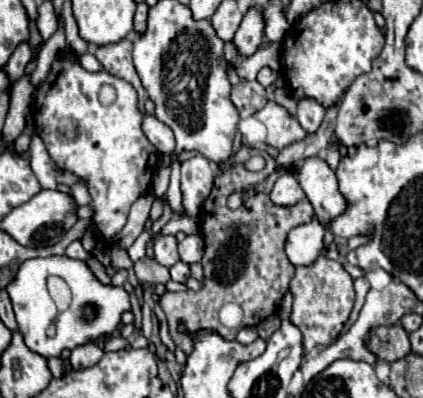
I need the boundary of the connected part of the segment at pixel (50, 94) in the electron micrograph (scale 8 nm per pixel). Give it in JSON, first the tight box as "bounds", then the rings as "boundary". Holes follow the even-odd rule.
{"bounds":[33,57,159,239],"boundary":[[[61,57],[61,59],[53,61],[49,75],[45,77],[45,81],[41,81],[37,85],[35,93],[37,95],[35,95],[33,121],[35,121],[37,135],[43,139],[45,147],[47,147],[51,159],[57,163],[57,167],[73,171],[87,185],[87,189],[91,193],[91,199],[93,199],[91,207],[95,211],[93,225],[105,239],[113,237],[127,223],[129,207],[143,193],[149,191],[153,171],[159,165],[159,151],[147,141],[147,137],[141,129],[143,113],[137,107],[137,91],[127,81],[123,81],[123,79],[119,79],[119,77],[107,73],[107,71],[89,73],[79,65],[77,59]],[[105,83],[113,85],[115,91],[117,91],[117,101],[109,107],[103,107],[97,99],[97,93],[99,93],[101,85],[105,85]]]}

